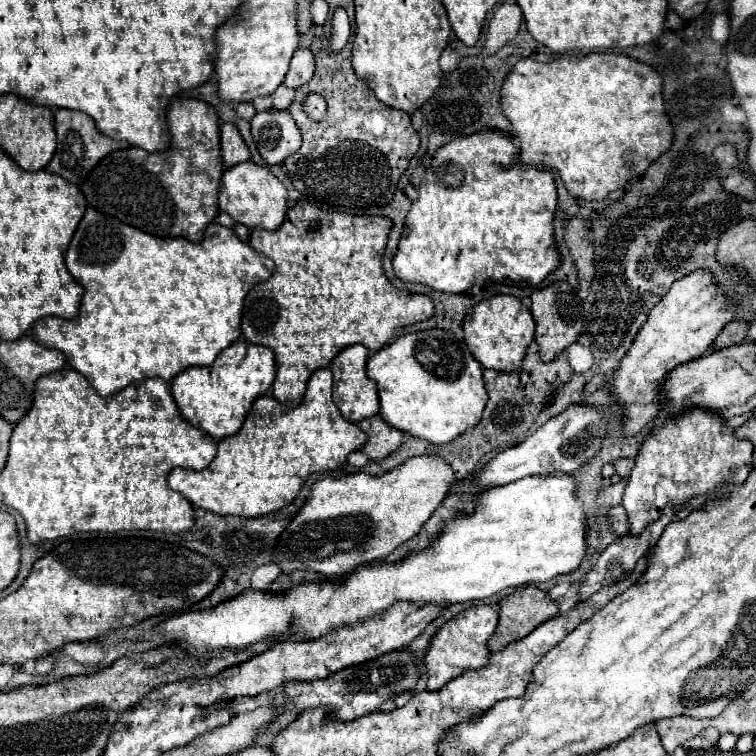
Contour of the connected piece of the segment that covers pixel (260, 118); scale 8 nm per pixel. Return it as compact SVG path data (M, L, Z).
M270 108L256 112L256 116L250 120L250 130L266 164L280 164L302 144L300 128L294 118L288 116L288 110Z

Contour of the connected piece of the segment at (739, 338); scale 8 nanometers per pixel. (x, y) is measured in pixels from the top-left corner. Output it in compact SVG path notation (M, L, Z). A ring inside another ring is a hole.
M734 320L734 322L728 322L720 334L716 336L716 340L712 342L712 350L724 350L724 348L730 348L730 346L736 346L736 344L742 344L746 340L746 332L748 332L748 322L746 320Z

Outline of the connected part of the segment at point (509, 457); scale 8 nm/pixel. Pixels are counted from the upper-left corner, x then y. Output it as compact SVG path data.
M572 404L568 412L562 412L560 416L548 420L538 432L534 432L524 442L500 452L490 462L486 462L482 468L474 470L464 480L456 480L450 486L450 494L470 494L478 490L488 490L494 486L504 486L514 480L520 480L524 476L532 474L552 474L552 472L574 472L578 470L588 458L592 458L600 450L600 438L606 436L608 426L608 414L600 414L596 408Z

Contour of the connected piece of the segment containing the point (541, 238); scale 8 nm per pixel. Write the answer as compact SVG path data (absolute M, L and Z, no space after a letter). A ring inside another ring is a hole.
M486 130L454 138L434 152L432 162L420 182L418 198L412 202L406 216L398 252L392 260L394 274L402 282L420 282L440 292L462 294L472 284L482 286L488 281L502 282L503 278L540 284L558 268L560 258L554 246L552 226L556 210L554 176L550 170L524 166L517 153L512 138Z

